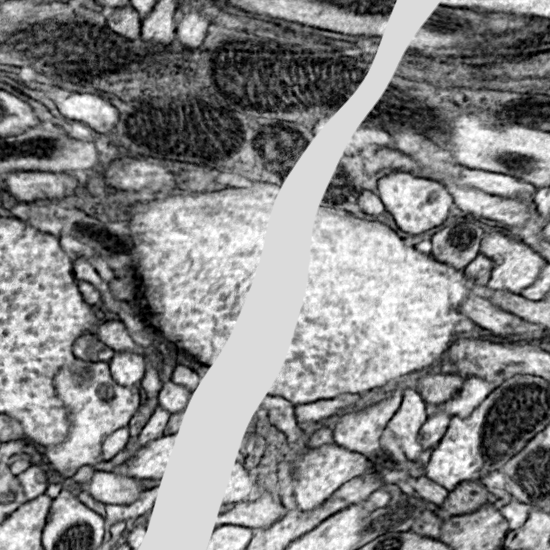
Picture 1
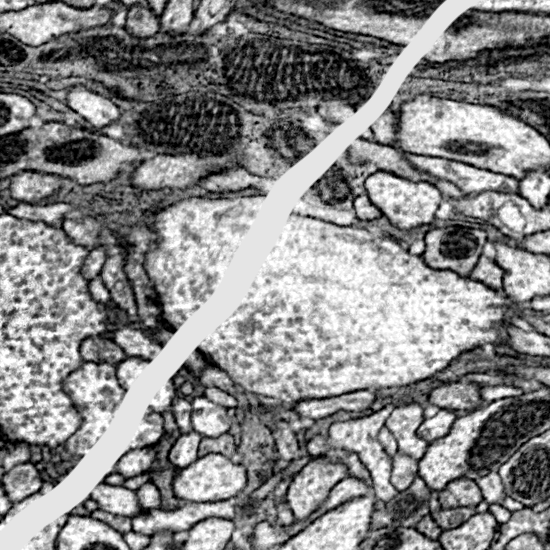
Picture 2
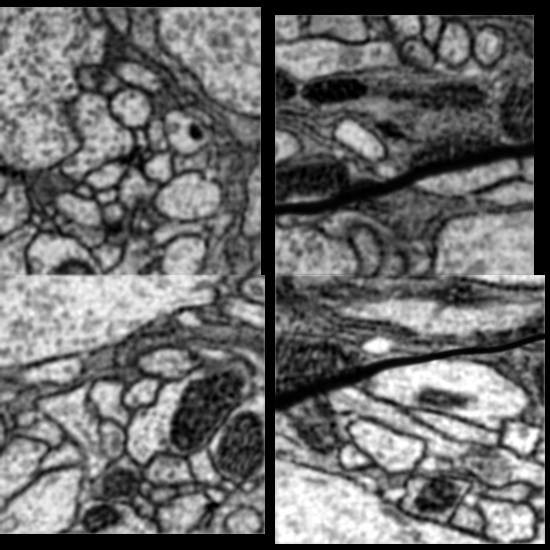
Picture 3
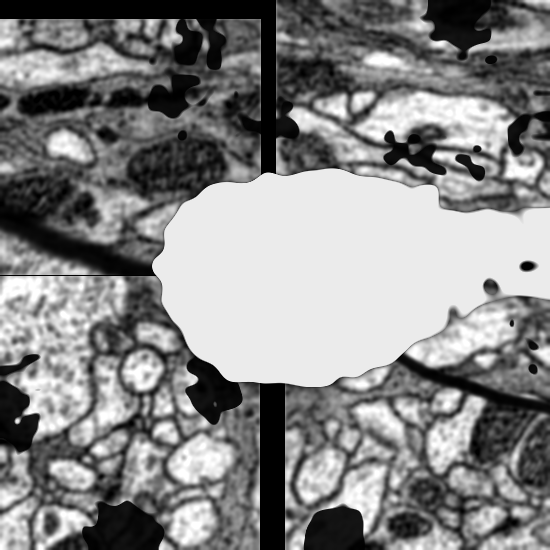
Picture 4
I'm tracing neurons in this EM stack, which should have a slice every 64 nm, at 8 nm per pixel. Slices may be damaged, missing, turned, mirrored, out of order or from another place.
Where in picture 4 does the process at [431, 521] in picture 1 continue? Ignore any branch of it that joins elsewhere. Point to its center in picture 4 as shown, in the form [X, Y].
[451, 518]

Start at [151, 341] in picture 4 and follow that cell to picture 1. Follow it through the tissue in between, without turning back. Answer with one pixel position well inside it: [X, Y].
[113, 334]

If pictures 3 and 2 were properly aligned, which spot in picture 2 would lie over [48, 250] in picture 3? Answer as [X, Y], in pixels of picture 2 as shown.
[75, 537]

